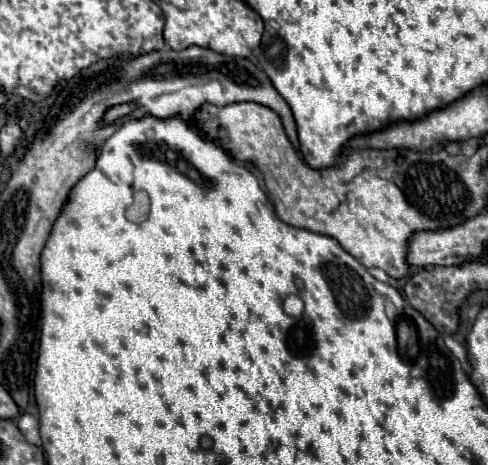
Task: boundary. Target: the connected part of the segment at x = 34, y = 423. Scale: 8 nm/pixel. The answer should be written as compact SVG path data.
M22 414L20 420L18 420L18 428L20 430L28 430L28 436L38 440L38 420L30 414Z

